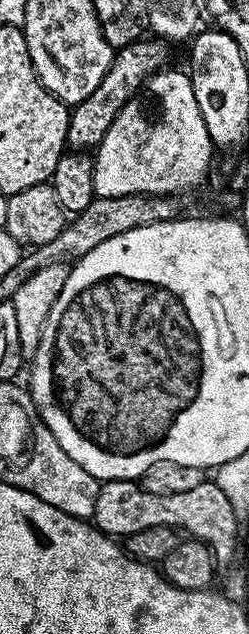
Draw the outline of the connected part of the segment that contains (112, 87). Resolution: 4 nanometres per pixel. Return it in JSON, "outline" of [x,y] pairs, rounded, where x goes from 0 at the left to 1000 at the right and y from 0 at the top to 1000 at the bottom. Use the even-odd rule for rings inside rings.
{"outline":[[[655,62],[590,63],[550,63],[530,71],[506,71],[502,76],[474,79],[438,112],[422,112],[422,125],[406,125],[390,144],[373,144],[357,156],[341,156],[281,174],[269,188],[269,229],[289,237],[365,238],[394,232],[422,207],[438,207],[454,188],[470,188],[486,169],[502,169],[510,158],[574,139],[590,123],[643,114],[675,101],[667,99],[675,66]]]}

